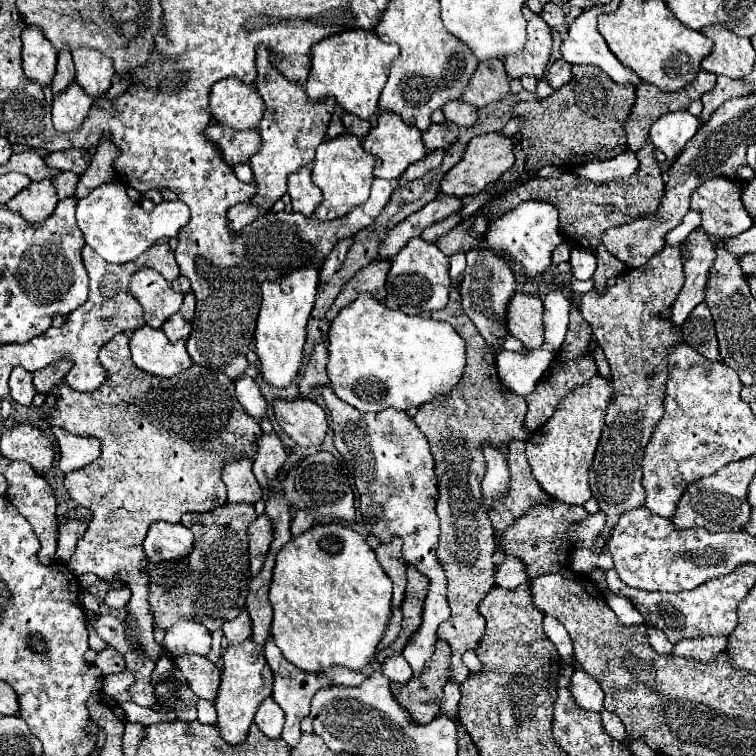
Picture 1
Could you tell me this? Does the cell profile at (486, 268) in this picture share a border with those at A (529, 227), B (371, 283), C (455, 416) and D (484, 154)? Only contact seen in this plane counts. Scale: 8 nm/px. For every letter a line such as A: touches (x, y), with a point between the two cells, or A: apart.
A: touches (497, 254)
B: apart
C: touches (473, 323)
D: apart

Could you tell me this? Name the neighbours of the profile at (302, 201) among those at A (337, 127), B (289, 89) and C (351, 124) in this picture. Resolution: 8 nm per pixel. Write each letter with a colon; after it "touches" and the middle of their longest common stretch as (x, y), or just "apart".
A: apart
B: touches (292, 173)
C: apart

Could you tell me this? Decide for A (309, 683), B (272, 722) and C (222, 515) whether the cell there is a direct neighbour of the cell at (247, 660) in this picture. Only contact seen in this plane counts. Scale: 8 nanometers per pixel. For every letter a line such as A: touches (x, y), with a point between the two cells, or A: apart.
A: touches (269, 669)
B: touches (259, 706)
C: touches (240, 642)

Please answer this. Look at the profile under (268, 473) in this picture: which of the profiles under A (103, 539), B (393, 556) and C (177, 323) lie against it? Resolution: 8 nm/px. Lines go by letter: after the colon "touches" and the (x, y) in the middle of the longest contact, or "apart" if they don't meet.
A: touches (257, 446)
B: apart
C: apart

